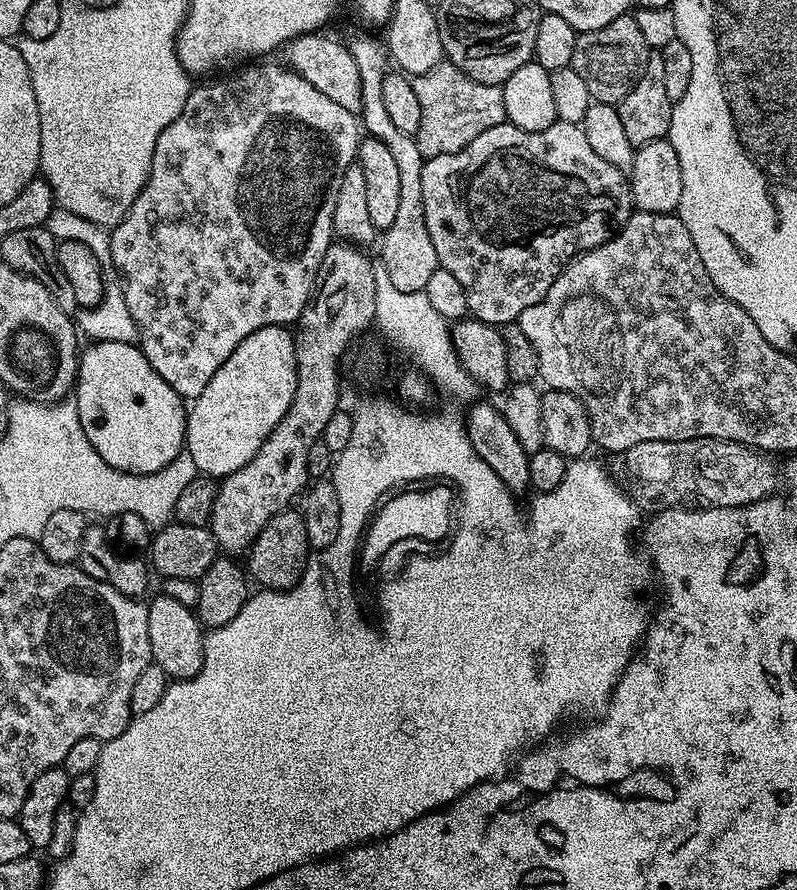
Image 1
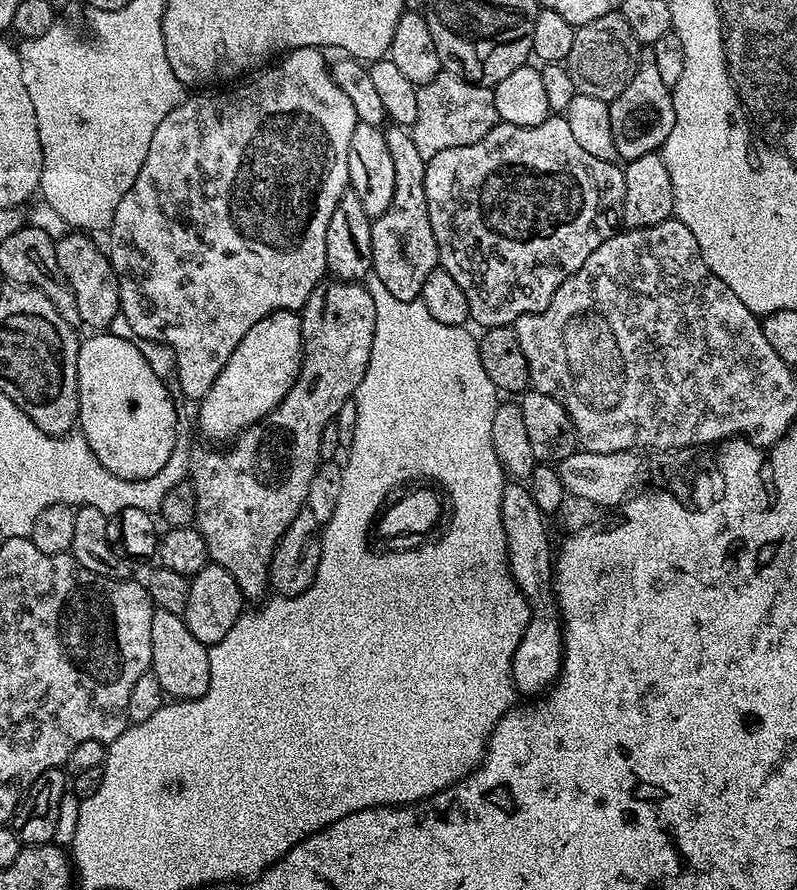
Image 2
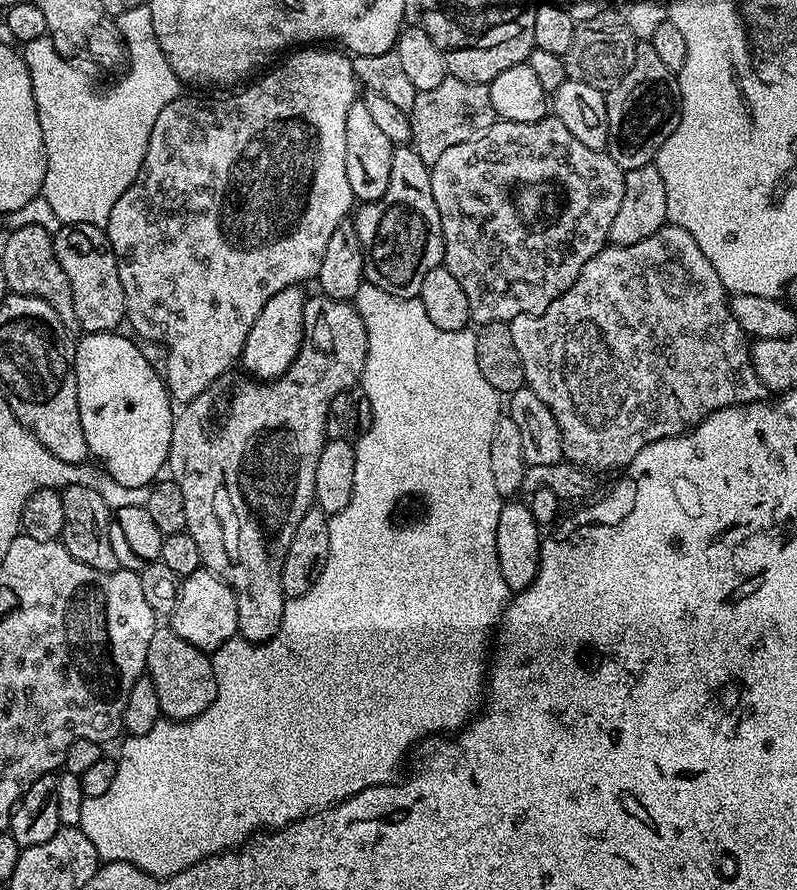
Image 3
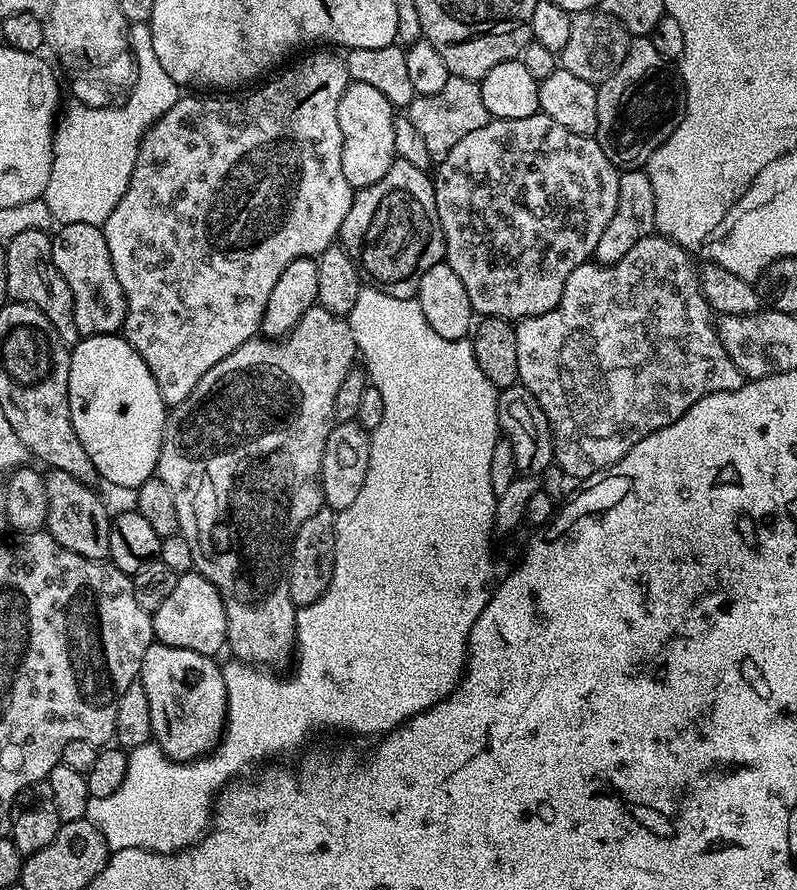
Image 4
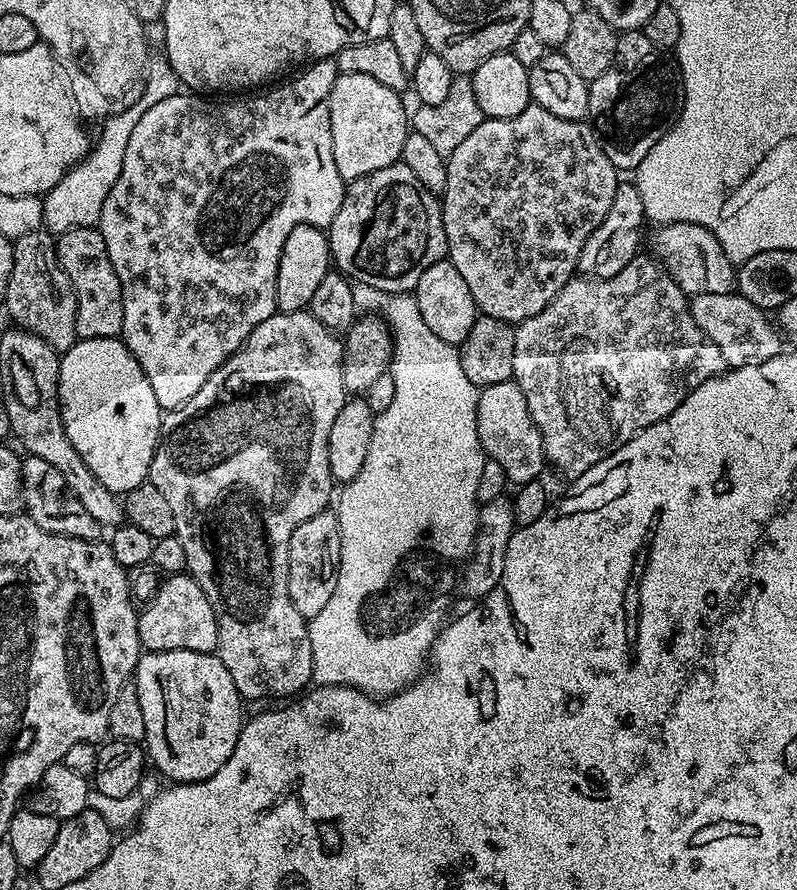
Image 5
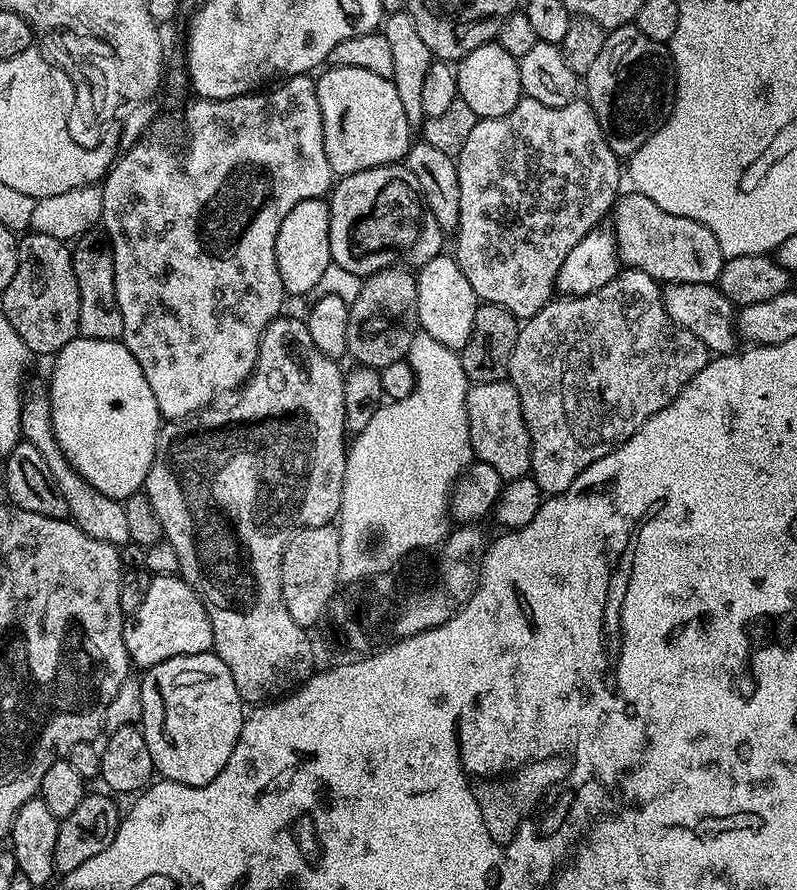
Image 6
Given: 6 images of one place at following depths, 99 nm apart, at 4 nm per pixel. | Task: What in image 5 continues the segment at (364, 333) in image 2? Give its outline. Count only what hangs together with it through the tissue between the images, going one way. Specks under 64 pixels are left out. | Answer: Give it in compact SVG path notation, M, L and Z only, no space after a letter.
M305 310L302 312L277 311L266 322L262 322L246 338L246 342L229 360L202 385L202 390L190 398L180 408L173 408L163 413L160 421L160 441L156 444L154 458L150 462L148 480L158 486L159 492L167 499L174 513L176 536L182 542L182 550L186 550L186 572L202 586L202 594L210 598L210 606L214 606L214 614L218 622L218 642L215 655L219 656L222 666L230 670L230 678L234 678L234 686L241 697L248 700L272 700L275 696L292 698L303 693L312 680L312 651L310 650L310 634L308 621L298 610L294 610L294 602L290 602L290 586L288 585L288 551L290 550L290 534L306 522L306 518L314 518L314 514L325 511L329 507L328 499L332 496L334 481L330 474L330 458L328 443L330 442L330 426L334 426L334 418L338 418L338 410L342 410L346 399L343 386L344 345L318 318Z

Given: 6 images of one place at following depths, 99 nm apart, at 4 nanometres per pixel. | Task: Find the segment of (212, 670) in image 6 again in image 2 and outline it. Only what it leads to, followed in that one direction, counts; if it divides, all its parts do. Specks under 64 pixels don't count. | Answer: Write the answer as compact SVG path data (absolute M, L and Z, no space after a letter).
M170 610L153 611L150 622L152 647L151 672L156 675L162 690L176 700L196 700L208 692L210 686L210 658L208 648L186 626L183 616L170 614Z

